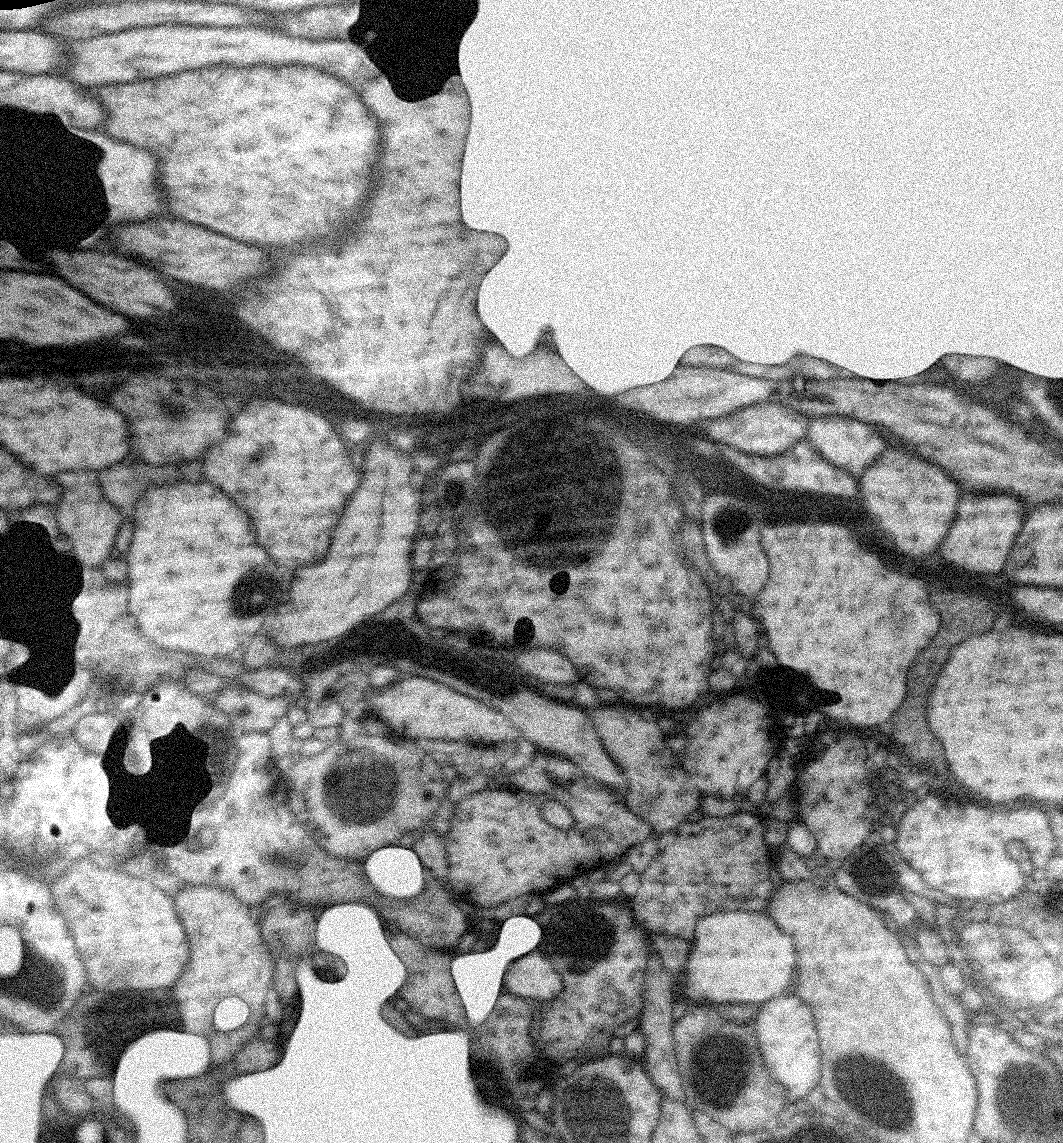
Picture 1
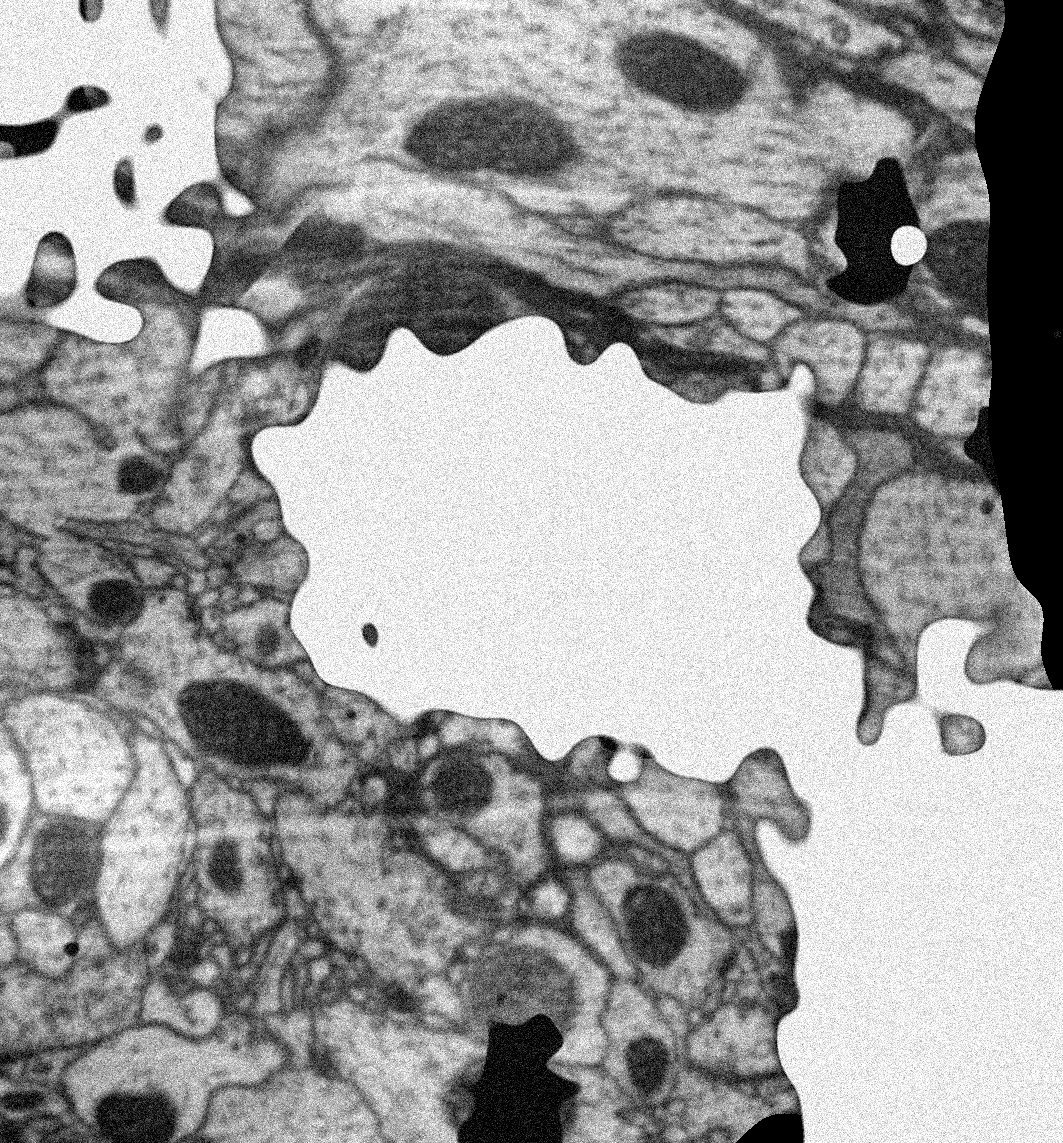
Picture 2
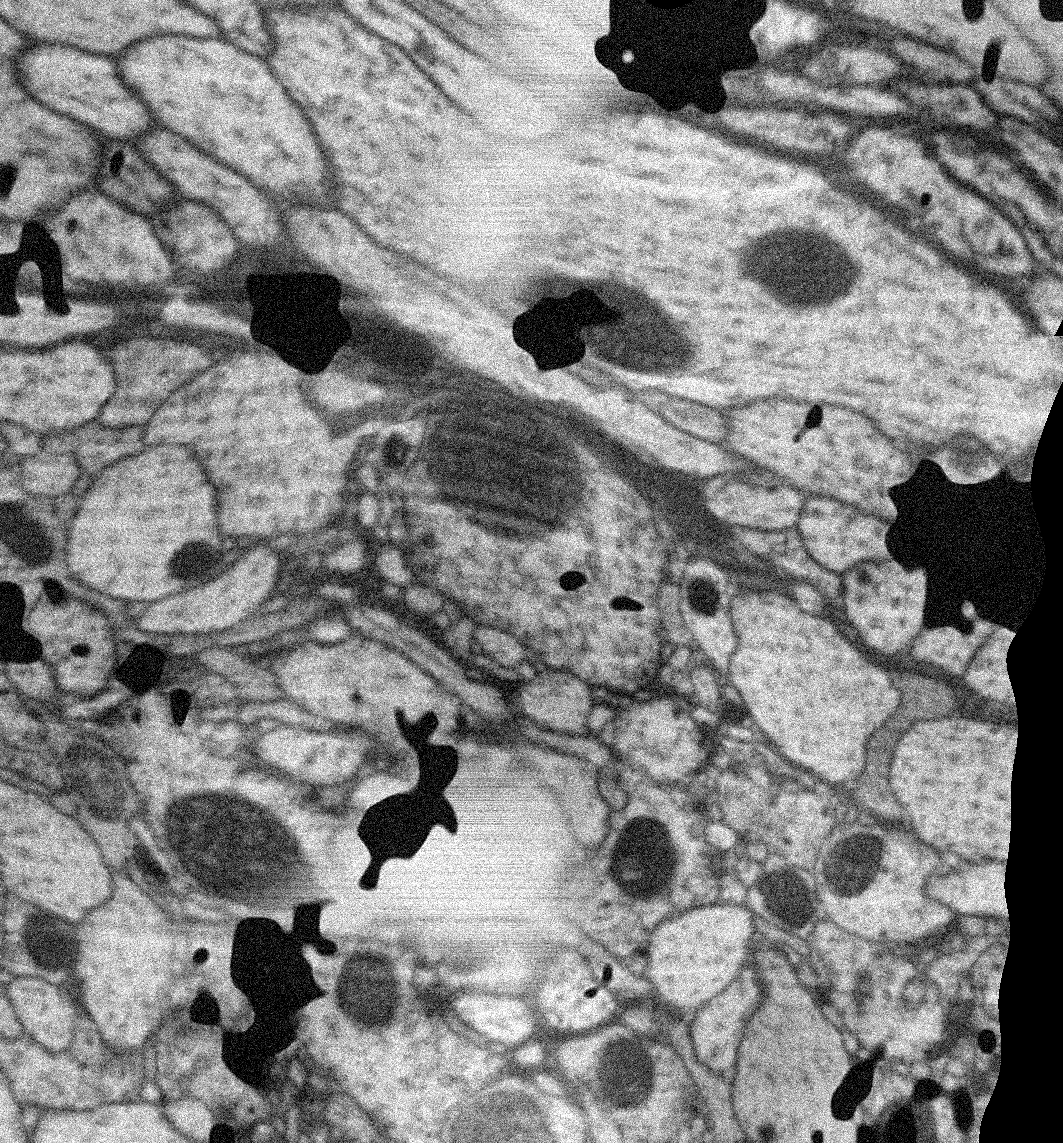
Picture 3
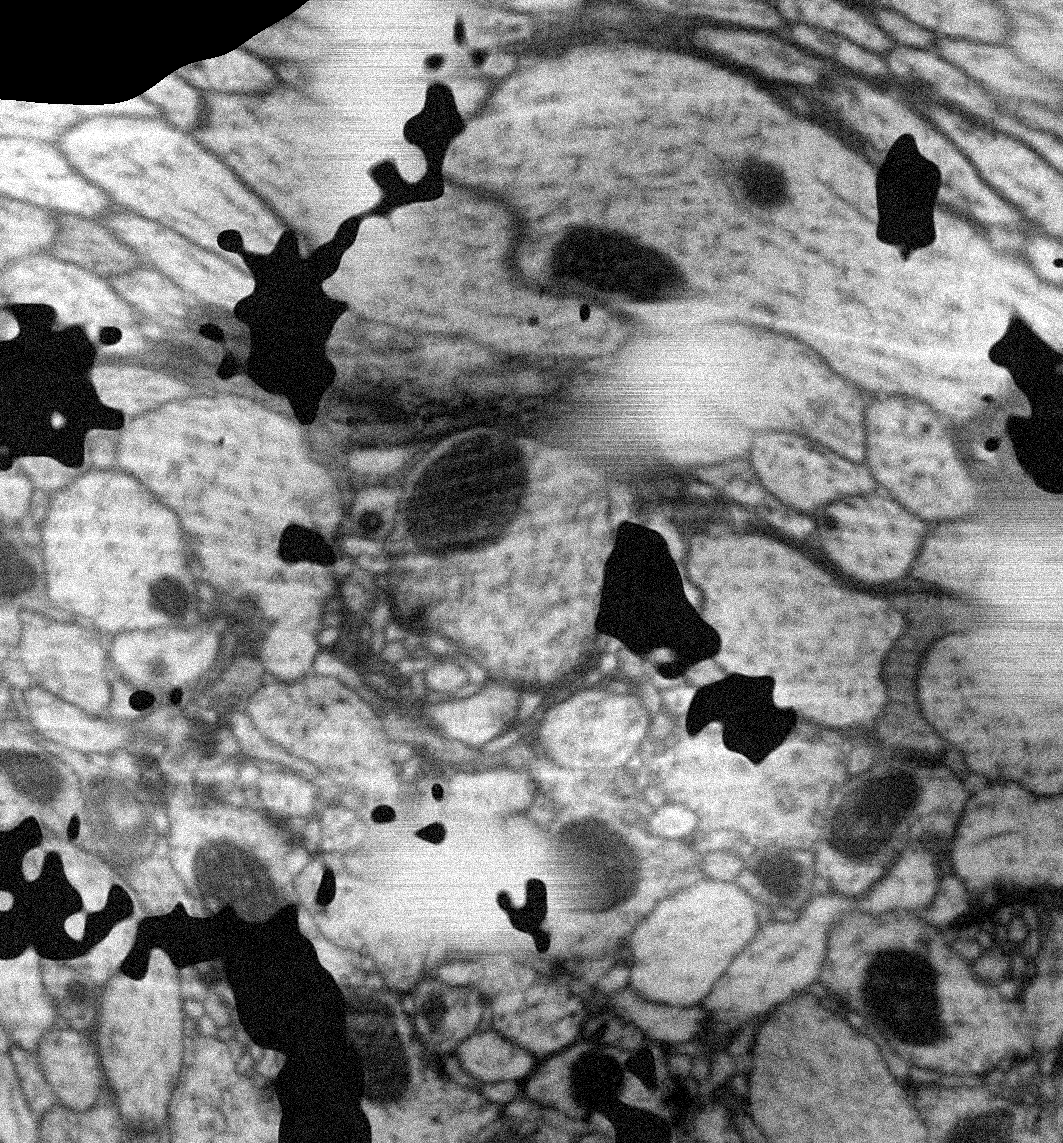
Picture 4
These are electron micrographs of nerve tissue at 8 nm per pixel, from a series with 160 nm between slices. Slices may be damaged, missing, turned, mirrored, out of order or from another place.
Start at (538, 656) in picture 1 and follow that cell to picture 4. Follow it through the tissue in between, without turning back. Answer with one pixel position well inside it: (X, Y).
(449, 678)

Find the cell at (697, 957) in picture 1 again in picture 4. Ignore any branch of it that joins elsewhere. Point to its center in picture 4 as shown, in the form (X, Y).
(681, 947)

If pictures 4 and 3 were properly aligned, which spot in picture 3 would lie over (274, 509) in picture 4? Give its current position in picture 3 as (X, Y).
(312, 457)

